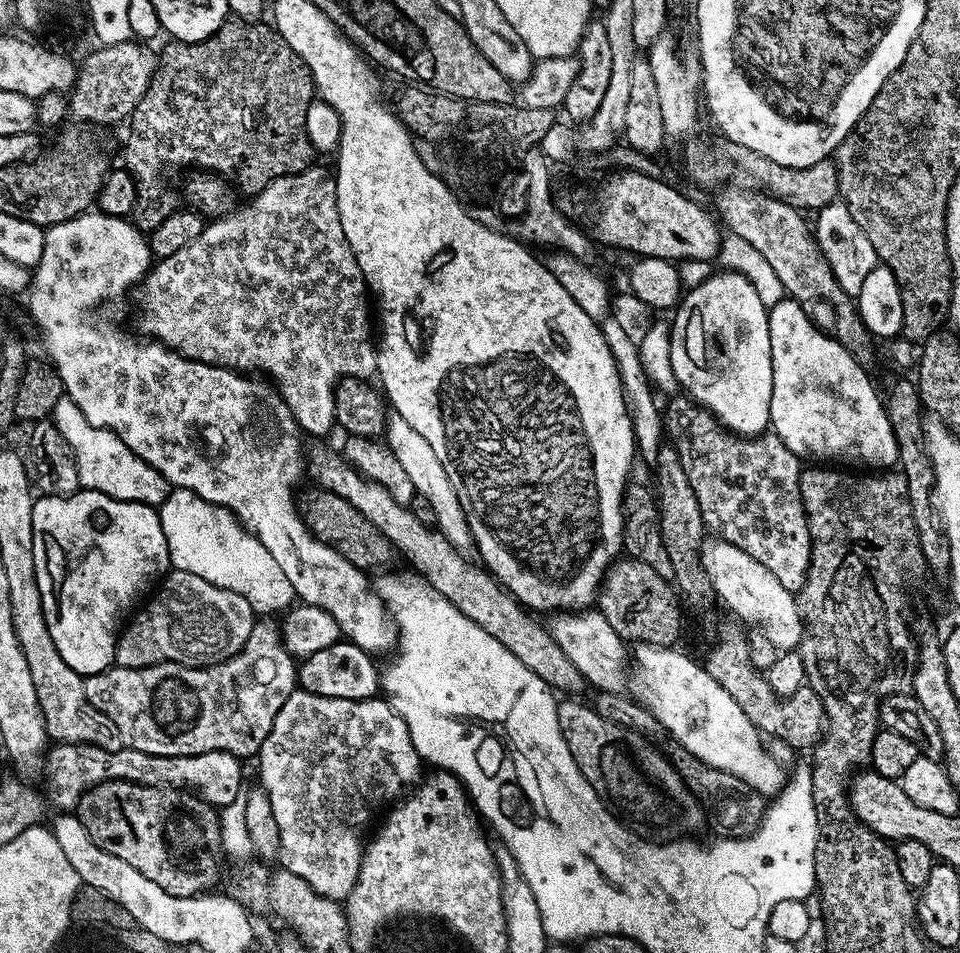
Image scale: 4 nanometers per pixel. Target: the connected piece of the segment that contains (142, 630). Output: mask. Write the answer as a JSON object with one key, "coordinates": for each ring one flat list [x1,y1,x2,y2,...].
{"coordinates":[[169,571,147,600,148,605,123,625,116,641,117,668,145,668,151,664,221,664,223,660,237,656,246,646,246,638,250,638,254,623,250,602,246,602,242,594,234,594,234,590,198,578,198,574]]}

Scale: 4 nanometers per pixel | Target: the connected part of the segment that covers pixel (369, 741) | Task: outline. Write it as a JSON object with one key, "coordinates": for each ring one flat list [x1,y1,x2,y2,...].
{"coordinates":[[297,690,290,694,290,698,286,698,286,706,282,706,282,710,278,710,278,718,274,718,274,726,260,747,259,760,260,780,258,780,258,784,270,798,270,810,280,835,278,860,284,863,281,865,287,871,298,874,298,878,302,878,319,896,325,896,337,902,343,901,355,886,360,873,360,857,364,854,365,836,369,831,368,823,375,818,376,811,380,807,383,809,385,806,391,805,397,798,403,797,421,779,422,761,418,750,414,750,414,742,410,742,410,730,406,726,406,722,388,705,387,699,384,698,343,700]]}

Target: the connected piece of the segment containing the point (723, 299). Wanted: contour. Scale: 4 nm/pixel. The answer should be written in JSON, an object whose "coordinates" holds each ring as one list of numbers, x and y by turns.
{"coordinates":[[716,270,704,277,703,280,693,283,693,288,683,293,682,299,675,309,674,317,670,320,671,340,670,362,673,364,674,378,677,379,679,387,691,399,695,400,700,407,712,413,721,424,730,432,738,436,758,436,769,427,772,415,770,414,770,398,772,397,772,387,774,386,774,370,772,369,772,355,770,354,770,326,768,325,768,309,764,308,761,299,756,300,756,292,740,280,740,276,728,276,722,270]]}

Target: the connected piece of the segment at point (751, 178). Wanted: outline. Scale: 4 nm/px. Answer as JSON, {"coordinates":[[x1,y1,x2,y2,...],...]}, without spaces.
{"coordinates":[[727,138,714,141,696,139,689,139,683,145,685,146,684,168,688,171,689,178,704,188,715,189,717,186,727,185,728,178,734,175,741,176,744,179,741,181,801,210,809,210,808,208,819,210,837,199,840,187,835,159,819,160,814,162,814,166,805,168,791,168,790,166,778,166,778,162,770,162,766,154,758,150,750,150,741,144,735,144]]}

